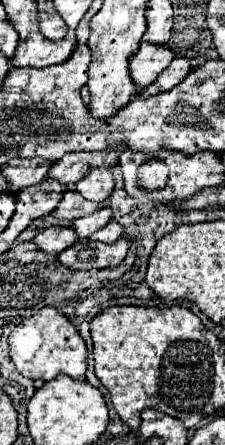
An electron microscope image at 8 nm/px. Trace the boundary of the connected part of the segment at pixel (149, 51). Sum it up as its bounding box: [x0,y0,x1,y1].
[130,42,174,90]

